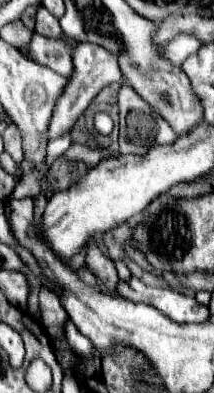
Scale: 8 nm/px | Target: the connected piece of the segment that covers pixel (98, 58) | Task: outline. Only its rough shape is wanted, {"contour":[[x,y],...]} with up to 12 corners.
{"contour":[[95,43],[73,47],[73,73],[47,139],[71,131],[91,99],[121,81],[117,57]]}

